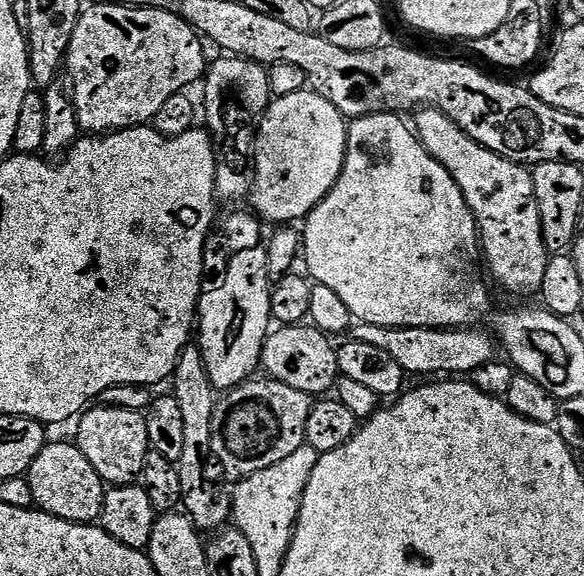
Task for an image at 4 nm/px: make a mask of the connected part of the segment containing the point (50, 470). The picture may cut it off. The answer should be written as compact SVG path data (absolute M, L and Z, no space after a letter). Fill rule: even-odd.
M50 441L35 456L27 475L31 492L35 492L36 509L46 510L68 522L96 523L103 512L107 483L91 468L91 460L72 441Z

